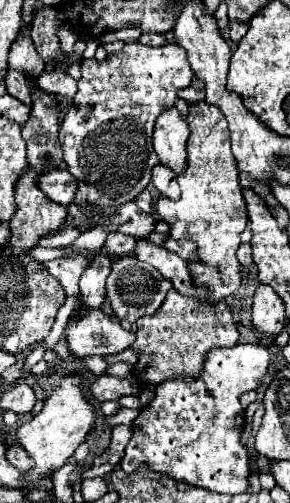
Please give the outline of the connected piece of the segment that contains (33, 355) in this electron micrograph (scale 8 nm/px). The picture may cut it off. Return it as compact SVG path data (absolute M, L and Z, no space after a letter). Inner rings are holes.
M37 347L29 354L29 356L25 359L25 362L24 362L24 365L23 365L24 373L29 373L31 368L36 363L38 363L40 360L43 359L45 351L46 351L45 348Z

